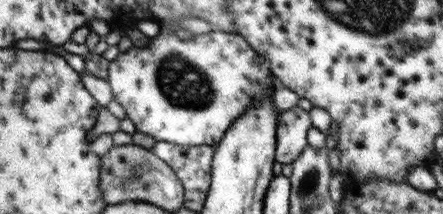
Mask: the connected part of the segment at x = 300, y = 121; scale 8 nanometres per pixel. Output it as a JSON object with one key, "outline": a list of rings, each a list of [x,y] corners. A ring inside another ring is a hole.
{"outline":[[[298,105],[278,113],[277,162],[292,164],[308,145],[308,128],[311,125],[310,114]]]}

